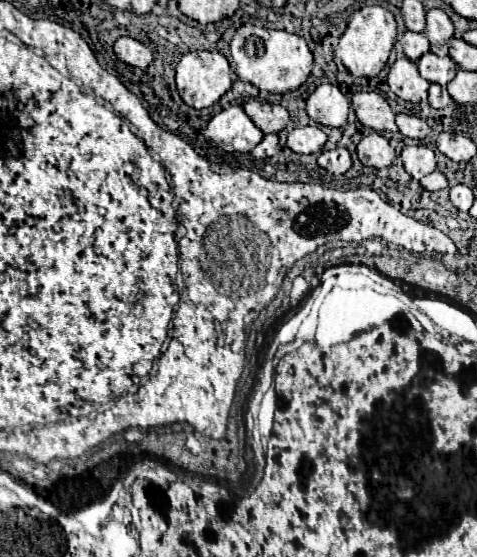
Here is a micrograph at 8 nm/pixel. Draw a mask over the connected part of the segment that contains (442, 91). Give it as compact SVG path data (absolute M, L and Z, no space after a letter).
M435 83L429 87L429 105L435 109L443 109L449 105L449 93L445 87L437 87Z

